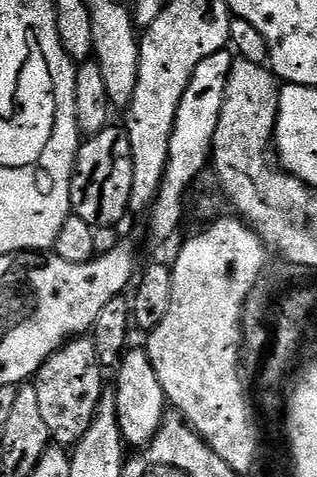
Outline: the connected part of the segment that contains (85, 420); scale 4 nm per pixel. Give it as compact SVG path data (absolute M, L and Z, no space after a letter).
M72 338L62 344L33 377L43 421L49 425L51 439L56 444L73 446L89 430L95 417L97 402L105 391L104 368L99 365L95 341L91 338Z

